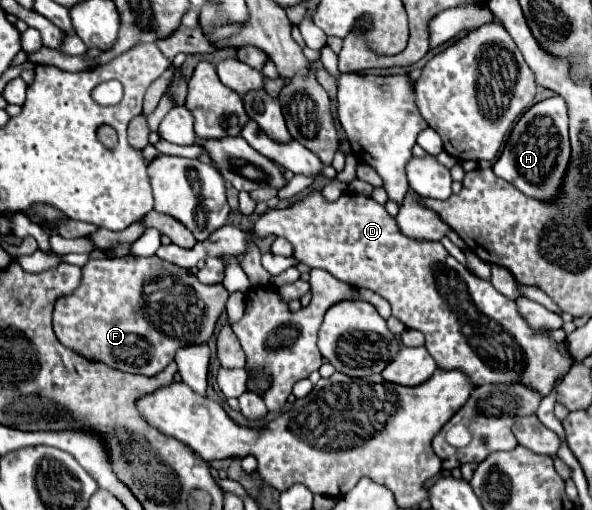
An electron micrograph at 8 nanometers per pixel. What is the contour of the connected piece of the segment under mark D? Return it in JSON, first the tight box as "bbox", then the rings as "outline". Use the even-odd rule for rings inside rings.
{"bbox":[254,191,570,395],"outline":[[[316,191],[316,193],[310,193],[306,195],[300,203],[294,203],[292,207],[288,209],[272,209],[272,211],[266,211],[264,215],[260,215],[260,219],[256,221],[254,225],[254,231],[260,235],[260,237],[266,237],[266,235],[280,235],[284,239],[288,239],[294,247],[294,259],[298,263],[304,263],[308,267],[318,267],[318,269],[324,269],[328,273],[332,273],[336,279],[342,279],[344,283],[350,283],[352,287],[358,287],[358,289],[370,289],[378,295],[382,295],[384,299],[390,301],[392,305],[392,315],[398,317],[402,323],[406,323],[406,327],[410,329],[418,329],[426,335],[426,349],[430,351],[430,355],[434,357],[434,361],[438,363],[440,369],[462,369],[470,381],[474,385],[484,385],[484,383],[516,383],[518,379],[530,387],[534,387],[536,391],[540,391],[542,395],[548,395],[550,389],[552,389],[552,383],[558,375],[564,375],[568,369],[570,369],[570,361],[562,357],[562,353],[558,353],[556,349],[556,343],[552,339],[548,339],[546,335],[542,335],[542,331],[534,331],[528,327],[528,323],[520,317],[518,309],[516,309],[516,303],[508,297],[504,297],[502,293],[498,293],[490,281],[484,281],[476,275],[472,275],[466,267],[462,267],[452,255],[448,255],[448,251],[442,247],[440,241],[418,241],[418,239],[412,239],[412,237],[406,237],[400,229],[398,229],[398,223],[396,219],[384,209],[384,205],[376,203],[372,197],[362,197],[362,195],[354,195],[354,193],[344,193],[338,201],[334,203],[328,203],[324,201],[324,197]]]}

